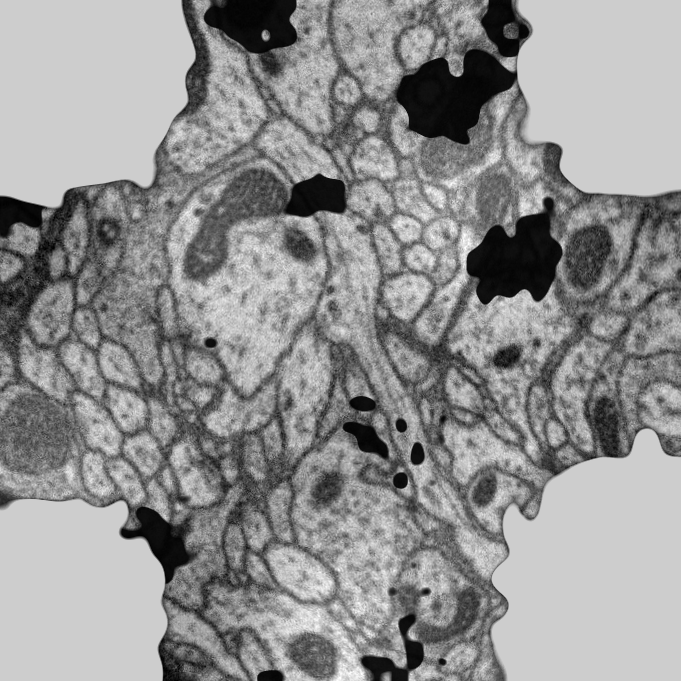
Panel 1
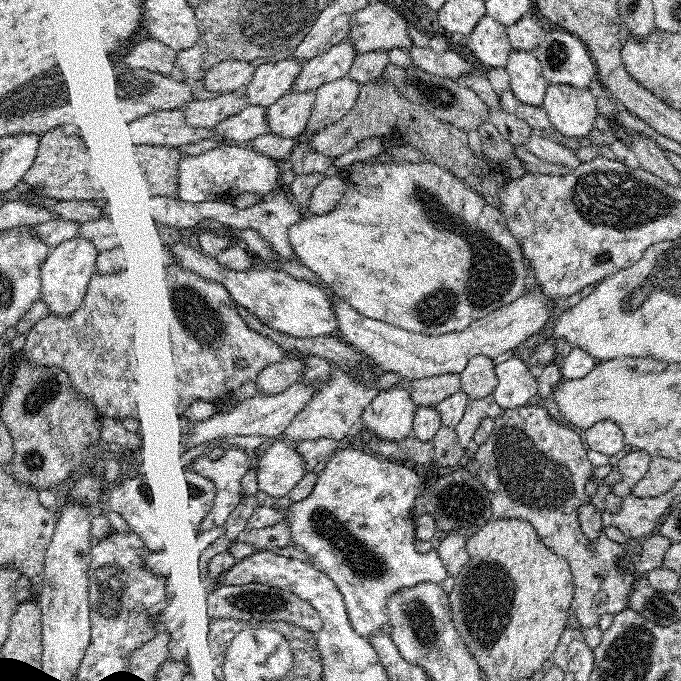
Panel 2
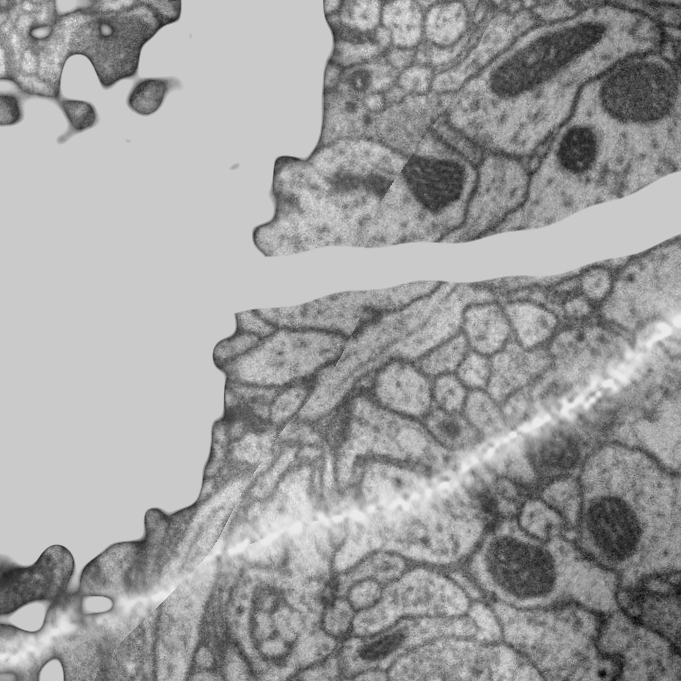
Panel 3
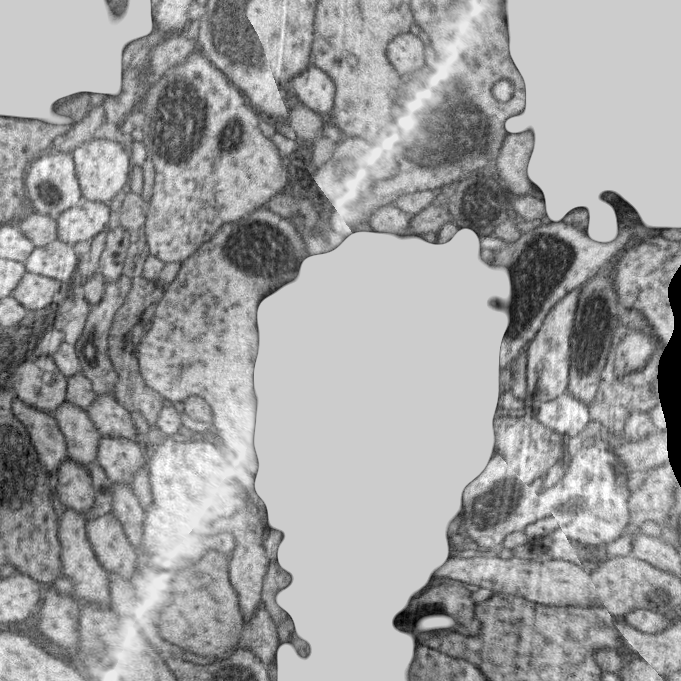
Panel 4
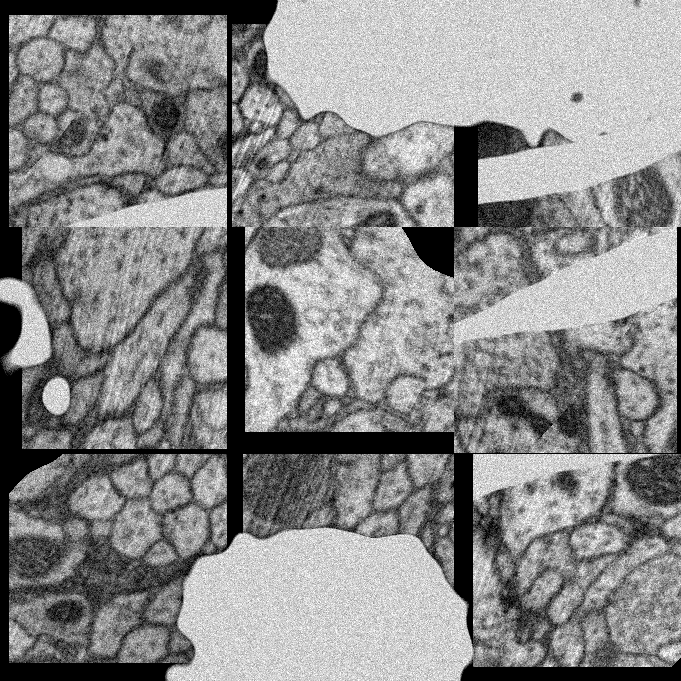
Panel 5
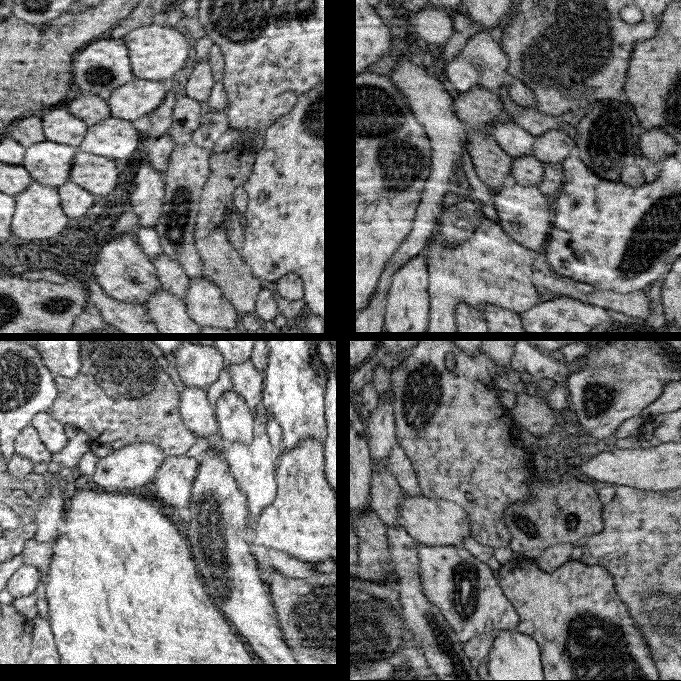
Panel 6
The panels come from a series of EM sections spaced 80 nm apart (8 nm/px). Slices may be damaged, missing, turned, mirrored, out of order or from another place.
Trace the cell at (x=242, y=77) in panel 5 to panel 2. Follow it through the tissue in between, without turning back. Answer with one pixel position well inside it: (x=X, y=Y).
(x=522, y=36)

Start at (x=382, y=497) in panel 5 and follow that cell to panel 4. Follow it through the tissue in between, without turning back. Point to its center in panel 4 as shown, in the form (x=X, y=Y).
(x=118, y=457)

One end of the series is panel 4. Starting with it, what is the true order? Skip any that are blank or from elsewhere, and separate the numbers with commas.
4, 6, 2, 1, 3, 5

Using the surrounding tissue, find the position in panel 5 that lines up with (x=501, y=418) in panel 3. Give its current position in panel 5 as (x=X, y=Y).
(x=111, y=104)

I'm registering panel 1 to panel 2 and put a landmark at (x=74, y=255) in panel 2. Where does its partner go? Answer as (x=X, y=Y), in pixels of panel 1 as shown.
(x=289, y=572)

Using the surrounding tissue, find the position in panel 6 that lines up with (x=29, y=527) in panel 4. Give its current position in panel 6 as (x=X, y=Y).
(x=153, y=410)

